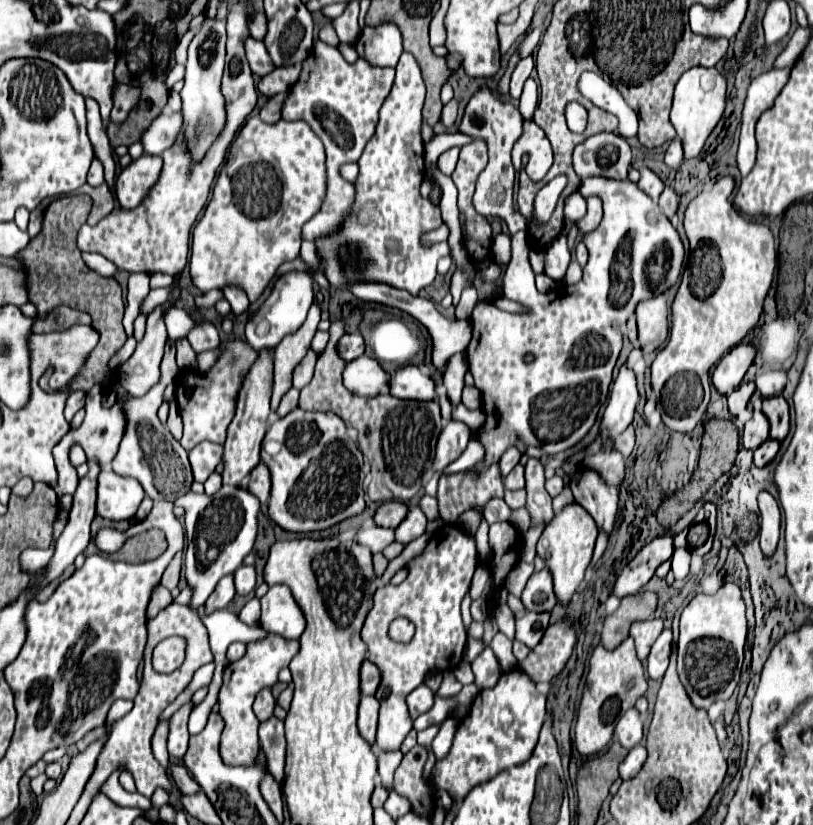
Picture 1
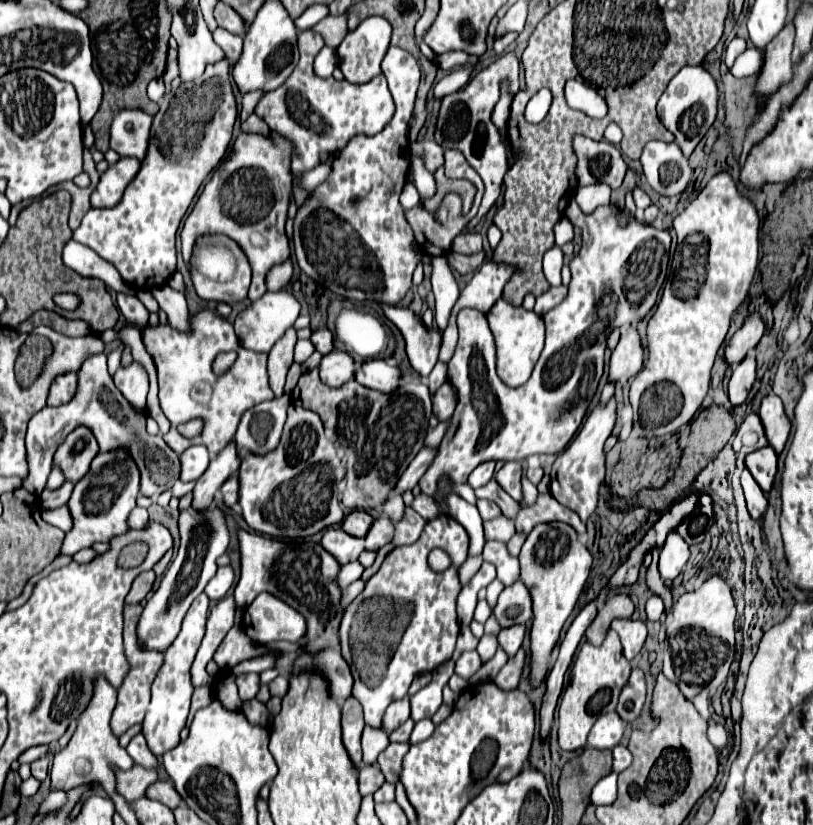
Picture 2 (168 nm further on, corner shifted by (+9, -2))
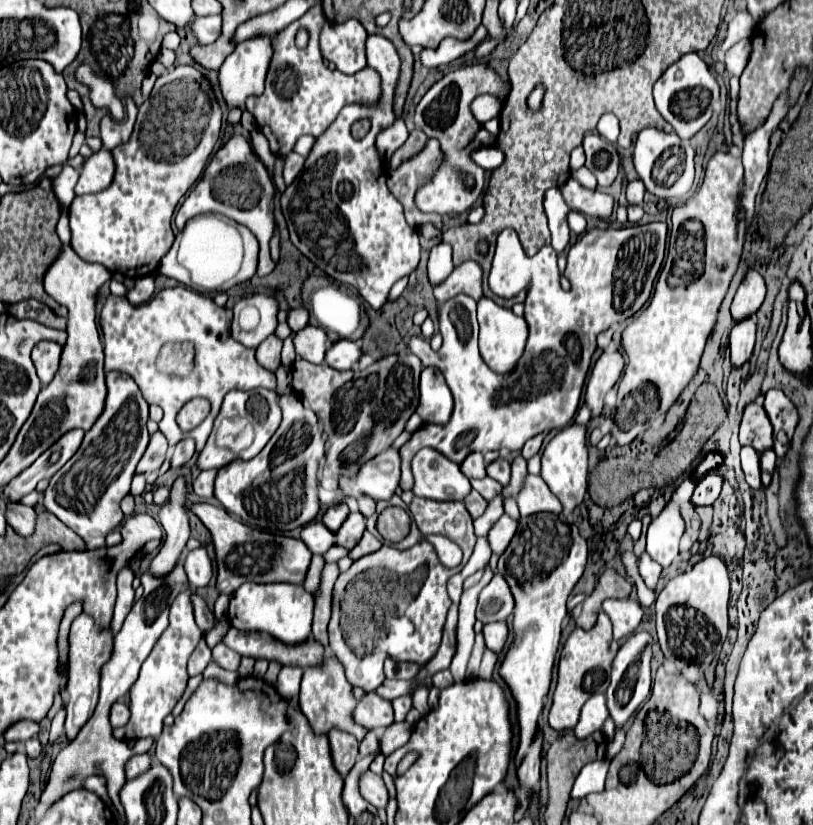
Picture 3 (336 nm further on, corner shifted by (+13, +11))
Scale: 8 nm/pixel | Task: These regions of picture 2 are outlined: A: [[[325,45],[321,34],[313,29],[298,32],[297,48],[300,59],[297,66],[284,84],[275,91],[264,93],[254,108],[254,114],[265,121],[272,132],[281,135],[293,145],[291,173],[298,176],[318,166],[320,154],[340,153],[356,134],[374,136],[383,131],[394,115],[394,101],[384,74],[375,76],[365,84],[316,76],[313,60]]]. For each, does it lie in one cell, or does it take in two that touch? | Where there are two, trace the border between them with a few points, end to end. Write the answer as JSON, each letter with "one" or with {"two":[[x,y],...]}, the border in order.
{"A":"one"}

